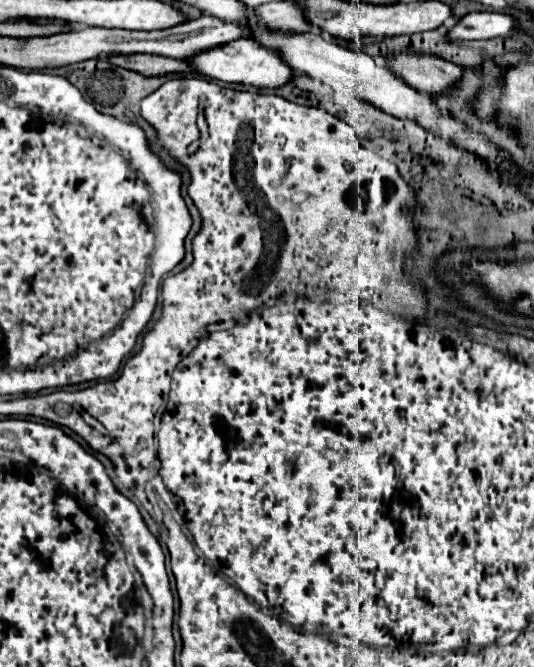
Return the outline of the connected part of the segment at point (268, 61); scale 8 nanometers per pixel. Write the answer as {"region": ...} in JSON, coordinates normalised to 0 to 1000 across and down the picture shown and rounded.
{"region":[[[446,57],[446,60],[434,60],[431,66],[412,66],[412,72],[390,72],[386,78],[378,75],[378,78],[348,87],[348,93],[371,111],[408,117],[416,123],[464,126],[476,132],[521,132],[547,117],[547,102],[539,96],[528,96],[528,90],[521,90],[513,84],[513,78],[476,66],[468,57]]]}

